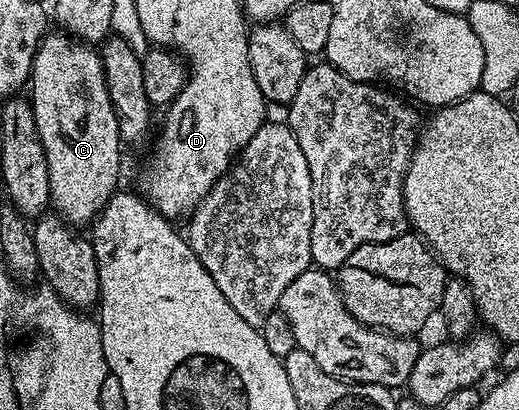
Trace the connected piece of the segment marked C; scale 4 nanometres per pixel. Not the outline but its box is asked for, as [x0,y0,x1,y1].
[31,31,123,227]

